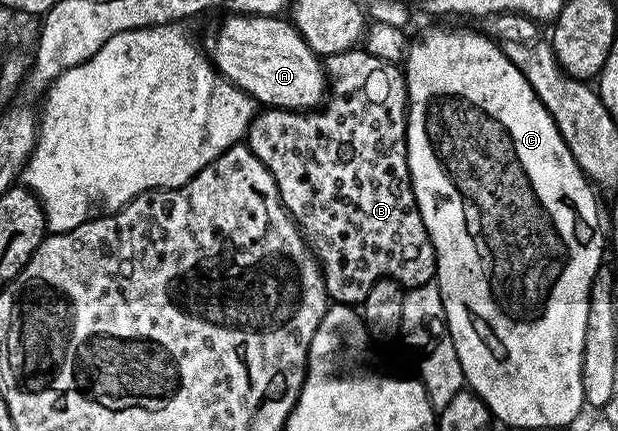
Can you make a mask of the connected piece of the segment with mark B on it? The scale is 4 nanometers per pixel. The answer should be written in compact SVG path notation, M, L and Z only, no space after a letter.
M360 47L340 52L334 56L326 56L323 60L325 78L327 81L327 99L323 106L316 110L294 110L291 108L270 108L258 111L249 124L247 143L249 148L267 166L271 178L275 178L275 186L281 195L283 206L293 217L301 235L305 237L325 279L325 292L330 301L350 306L361 306L365 303L365 296L371 294L371 286L383 279L397 281L402 289L410 290L430 283L437 274L437 255L433 249L431 238L427 234L427 226L423 226L423 218L419 214L417 199L413 193L413 180L409 176L407 162L407 142L405 141L405 121L409 107L409 93L405 90L405 73L398 65L388 64L386 60L375 58Z

